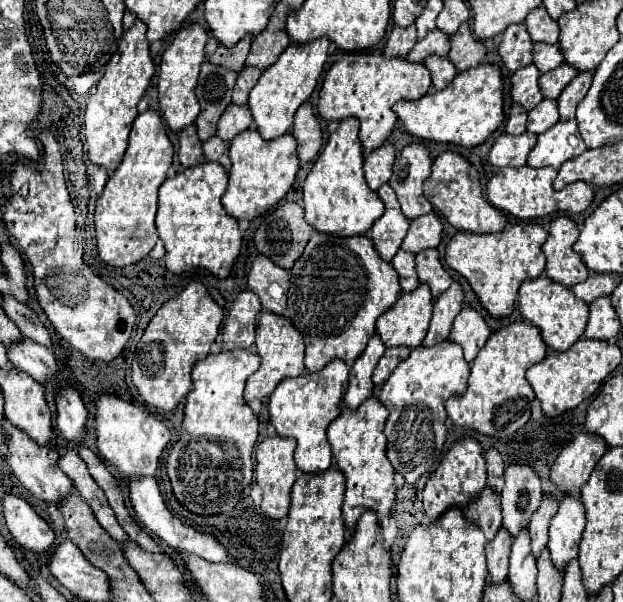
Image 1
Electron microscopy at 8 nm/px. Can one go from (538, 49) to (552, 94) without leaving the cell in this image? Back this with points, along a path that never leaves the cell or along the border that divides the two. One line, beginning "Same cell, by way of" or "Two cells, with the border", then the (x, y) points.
Two cells, with the border (540, 75), (546, 74), (547, 72), (554, 70), (555, 68), (561, 67), (564, 63)

